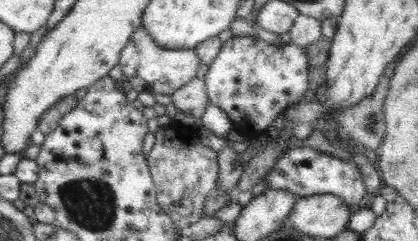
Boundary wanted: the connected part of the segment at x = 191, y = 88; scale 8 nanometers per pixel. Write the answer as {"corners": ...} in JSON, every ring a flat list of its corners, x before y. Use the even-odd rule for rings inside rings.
{"corners":[[194,77,188,84,178,87,178,90,171,94,171,98,177,110,194,116,198,122,210,103,205,82,198,77]]}

